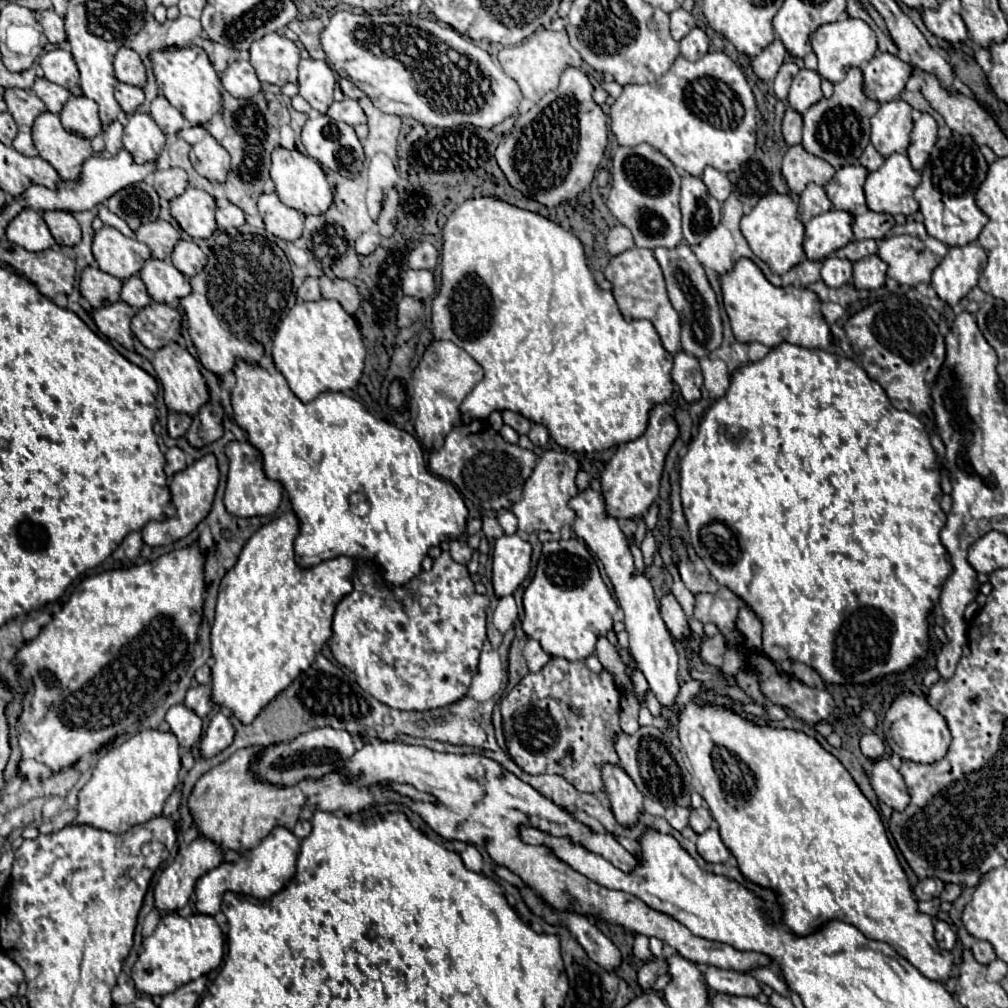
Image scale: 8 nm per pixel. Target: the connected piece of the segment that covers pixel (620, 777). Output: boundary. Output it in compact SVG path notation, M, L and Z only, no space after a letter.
M612 763L602 765L602 781L616 821L624 827L634 825L642 813L642 793L636 789L634 781L626 775L626 771L622 771L620 765Z

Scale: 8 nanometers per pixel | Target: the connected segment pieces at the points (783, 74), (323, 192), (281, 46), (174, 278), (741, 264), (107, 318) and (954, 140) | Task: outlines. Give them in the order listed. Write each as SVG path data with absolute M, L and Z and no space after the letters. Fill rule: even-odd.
M786 59L774 79L774 93L778 99L784 101L788 97L788 91L790 91L790 85L792 85L792 79L796 73L798 73L798 65L792 59Z
M276 147L272 151L270 177L276 185L276 195L280 197L280 201L288 207L302 211L302 213L320 215L332 203L332 185L326 181L326 175L324 175L320 163L312 157L302 155L298 149L290 151L290 149L284 149L284 147Z
M268 33L254 41L250 47L250 63L262 83L282 87L286 83L296 83L296 67L300 61L300 51L294 41Z
M148 259L140 271L140 279L148 289L148 295L158 303L172 305L190 293L190 283L168 261Z
M738 259L734 267L718 277L722 287L724 309L730 317L734 337L740 343L764 343L766 347L776 347L782 341L800 347L820 347L826 349L832 343L830 327L820 315L820 301L808 289L798 287L776 287L772 285L760 267L752 259Z
M116 301L116 303L102 305L100 309L92 309L92 319L98 331L108 339L118 341L126 349L132 349L132 341L134 341L130 331L132 315L134 315L134 309L124 301Z
M952 133L948 139L938 139L928 163L924 165L922 181L914 189L914 199L924 215L924 225L932 237L944 245L968 245L978 239L980 231L988 223L988 217L976 205L976 191L986 179L988 163L980 151L980 145L970 135Z

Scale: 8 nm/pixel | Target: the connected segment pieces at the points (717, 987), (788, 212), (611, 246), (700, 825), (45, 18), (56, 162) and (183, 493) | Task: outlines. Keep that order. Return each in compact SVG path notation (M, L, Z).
M704 967L704 977L710 989L718 993L728 995L740 995L740 997L758 997L762 993L758 981L752 975L740 973L740 971L728 971L718 967Z
M772 193L762 197L756 207L742 217L740 221L742 235L746 237L748 245L752 247L754 255L766 261L776 275L784 275L804 257L804 225L798 219L798 205L790 195Z
M622 225L612 227L610 233L608 233L608 239L606 239L606 247L608 247L610 255L618 255L618 253L634 247L632 233L626 227L622 227Z
M698 807L690 811L690 827L700 835L712 825L712 815L706 807Z
M46 9L46 11L40 11L36 13L36 19L38 23L42 25L44 29L44 35L50 43L58 45L66 39L66 33L64 33L64 19L54 11L54 9Z
M44 111L32 125L32 139L42 159L46 159L62 179L76 179L82 161L92 157L94 151L86 137L68 133L56 113Z
M206 453L204 457L196 459L186 469L182 469L180 473L176 473L172 477L172 483L170 483L172 503L176 507L176 515L170 517L170 519L162 519L162 521L150 521L142 529L144 543L152 545L152 547L160 547L160 545L174 543L174 541L186 537L190 531L194 531L194 527L208 515L208 511L212 507L212 501L214 501L216 487L218 487L218 465L216 465L214 453Z

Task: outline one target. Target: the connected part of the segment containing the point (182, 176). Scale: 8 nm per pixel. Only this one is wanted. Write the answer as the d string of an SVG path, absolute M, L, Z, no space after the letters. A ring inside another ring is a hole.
M172 167L172 169L154 173L154 189L166 201L182 195L186 187L188 187L188 177L186 177L186 171L182 169Z

